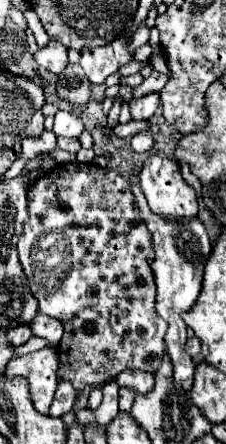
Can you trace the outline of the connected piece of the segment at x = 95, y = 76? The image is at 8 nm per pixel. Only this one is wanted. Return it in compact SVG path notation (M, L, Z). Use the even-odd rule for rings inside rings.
M120 36L120 38L116 38L116 42L104 46L104 48L84 50L82 58L80 58L80 66L84 68L88 80L92 84L104 84L104 80L112 72L118 72L120 66L128 64L130 62L128 44L130 44L130 40Z

